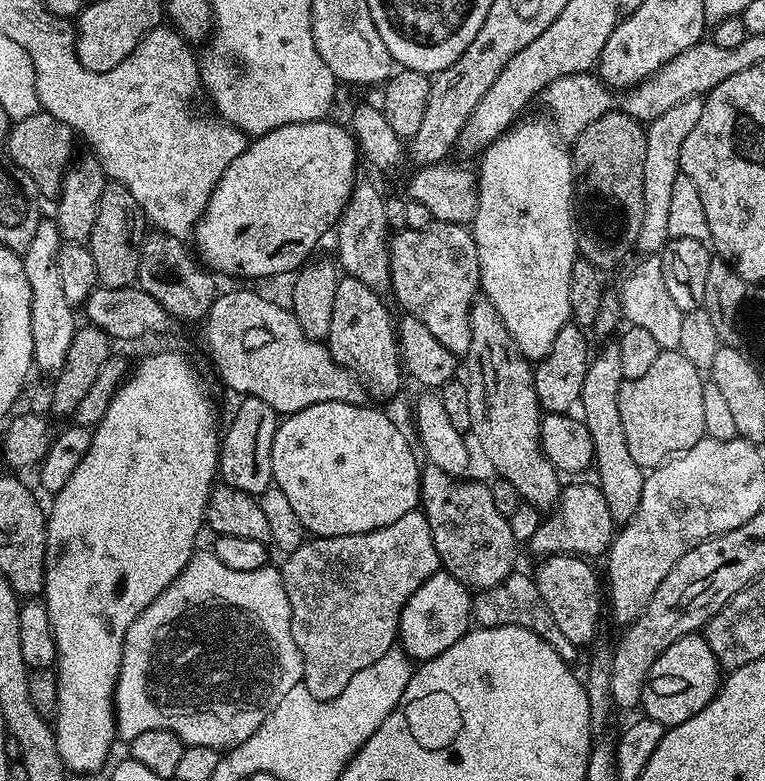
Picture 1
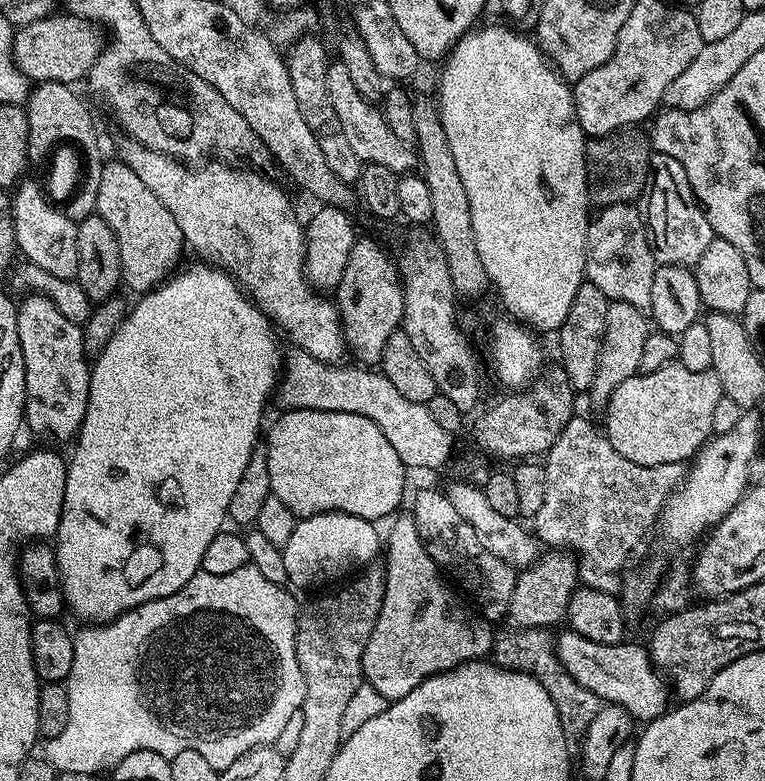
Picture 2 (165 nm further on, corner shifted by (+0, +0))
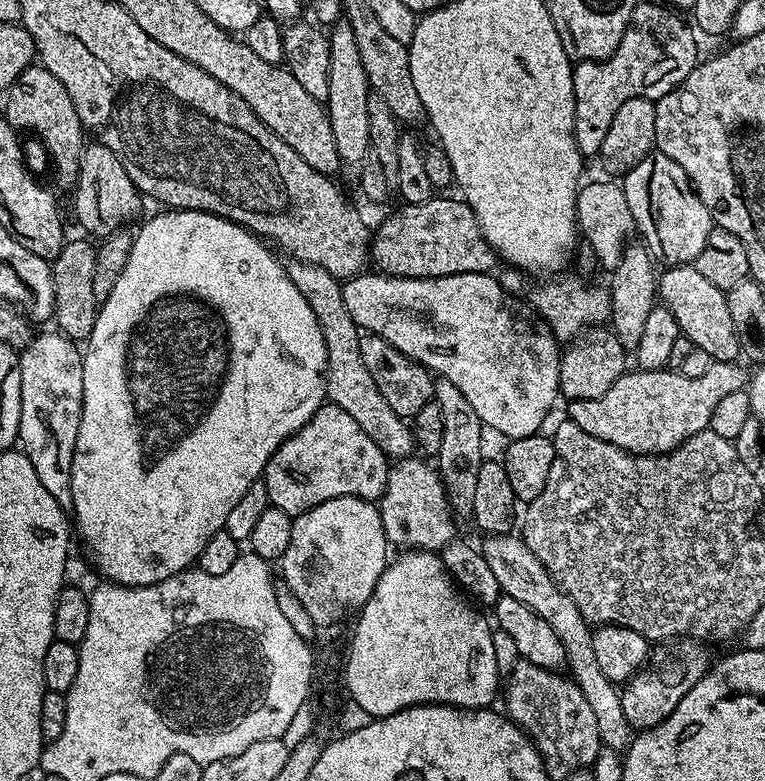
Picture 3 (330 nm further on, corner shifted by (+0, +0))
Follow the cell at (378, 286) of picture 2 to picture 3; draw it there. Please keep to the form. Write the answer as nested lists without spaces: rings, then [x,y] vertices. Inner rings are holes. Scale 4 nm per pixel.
[[[433,198],[421,204],[404,204],[401,209],[386,217],[370,240],[370,260],[381,273],[403,277],[491,273],[498,264],[497,253],[486,242],[474,210],[463,199]]]

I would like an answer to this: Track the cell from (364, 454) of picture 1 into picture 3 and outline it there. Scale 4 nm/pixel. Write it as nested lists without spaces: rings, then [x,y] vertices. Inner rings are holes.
[[[325,402],[314,414],[314,418],[310,418],[310,422],[302,426],[302,430],[280,443],[280,448],[264,467],[262,483],[268,491],[269,505],[295,518],[330,498],[357,496],[363,500],[379,501],[386,490],[389,467],[389,457],[384,455],[378,442],[374,442],[374,438],[370,438],[370,434],[366,434],[366,430],[362,430],[362,426],[358,426],[358,422],[350,418],[350,414],[346,414],[346,410],[342,410],[337,404]]]

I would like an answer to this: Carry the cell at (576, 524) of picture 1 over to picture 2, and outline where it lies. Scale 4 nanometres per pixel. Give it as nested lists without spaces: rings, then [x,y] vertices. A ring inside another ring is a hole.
[[[548,550],[531,568],[516,577],[512,601],[508,604],[507,619],[518,628],[551,629],[568,615],[568,603],[578,587],[575,559],[563,550]]]

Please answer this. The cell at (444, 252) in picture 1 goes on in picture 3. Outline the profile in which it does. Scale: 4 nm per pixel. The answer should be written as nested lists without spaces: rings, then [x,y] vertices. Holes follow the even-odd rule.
[[[436,380],[436,395],[434,402],[442,406],[442,446],[438,453],[438,471],[440,479],[444,482],[444,492],[448,496],[448,507],[457,517],[471,517],[474,506],[474,485],[477,484],[480,461],[485,455],[484,434],[486,428],[480,423],[474,409],[467,402],[466,396],[458,390],[454,383],[444,380]]]

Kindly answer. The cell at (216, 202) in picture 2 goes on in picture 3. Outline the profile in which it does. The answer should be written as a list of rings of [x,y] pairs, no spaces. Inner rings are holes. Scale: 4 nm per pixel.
[[[293,259],[287,265],[288,276],[302,290],[306,302],[316,315],[316,321],[324,332],[324,341],[328,347],[328,394],[327,399],[337,404],[378,446],[383,450],[384,455],[389,458],[408,458],[414,452],[414,437],[411,427],[406,423],[405,417],[394,414],[382,398],[382,390],[374,386],[374,378],[370,378],[370,370],[362,362],[362,350],[360,349],[361,329],[357,327],[350,314],[347,313],[343,301],[343,290],[341,281],[330,275],[322,266],[303,264],[301,260]]]

